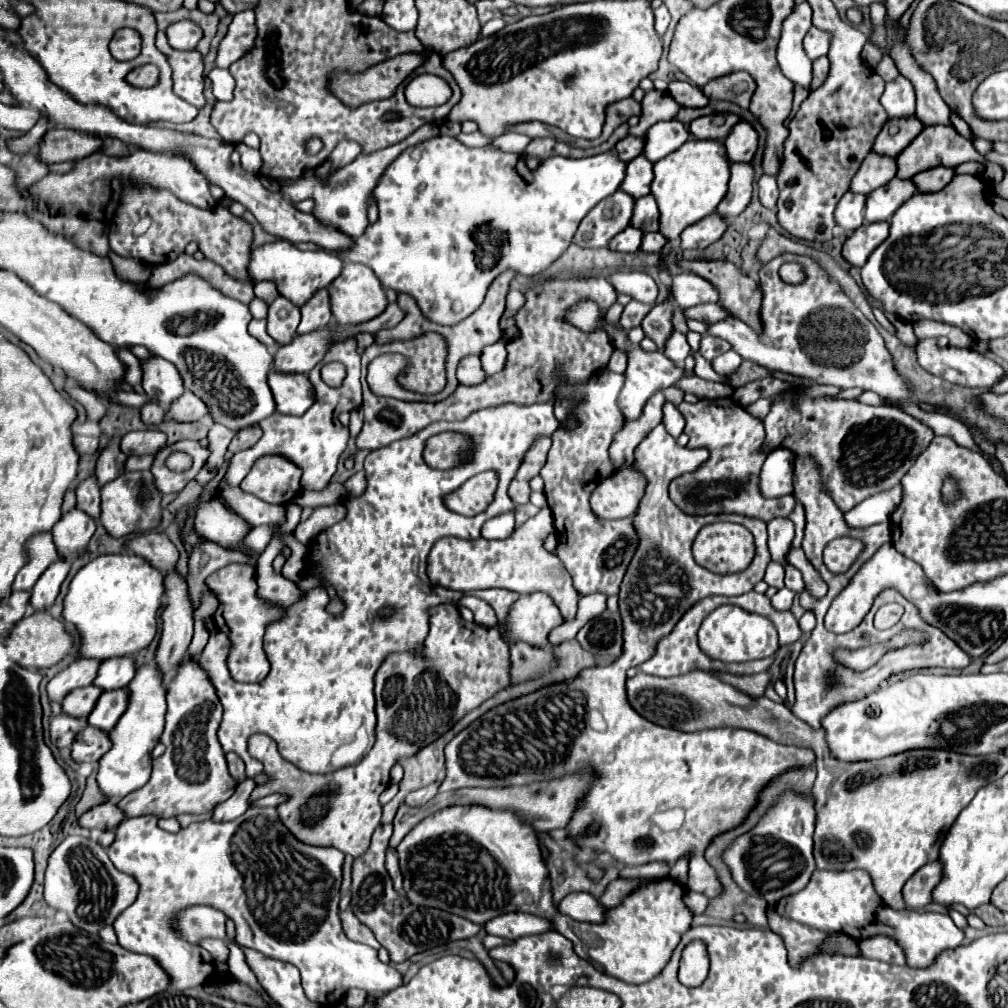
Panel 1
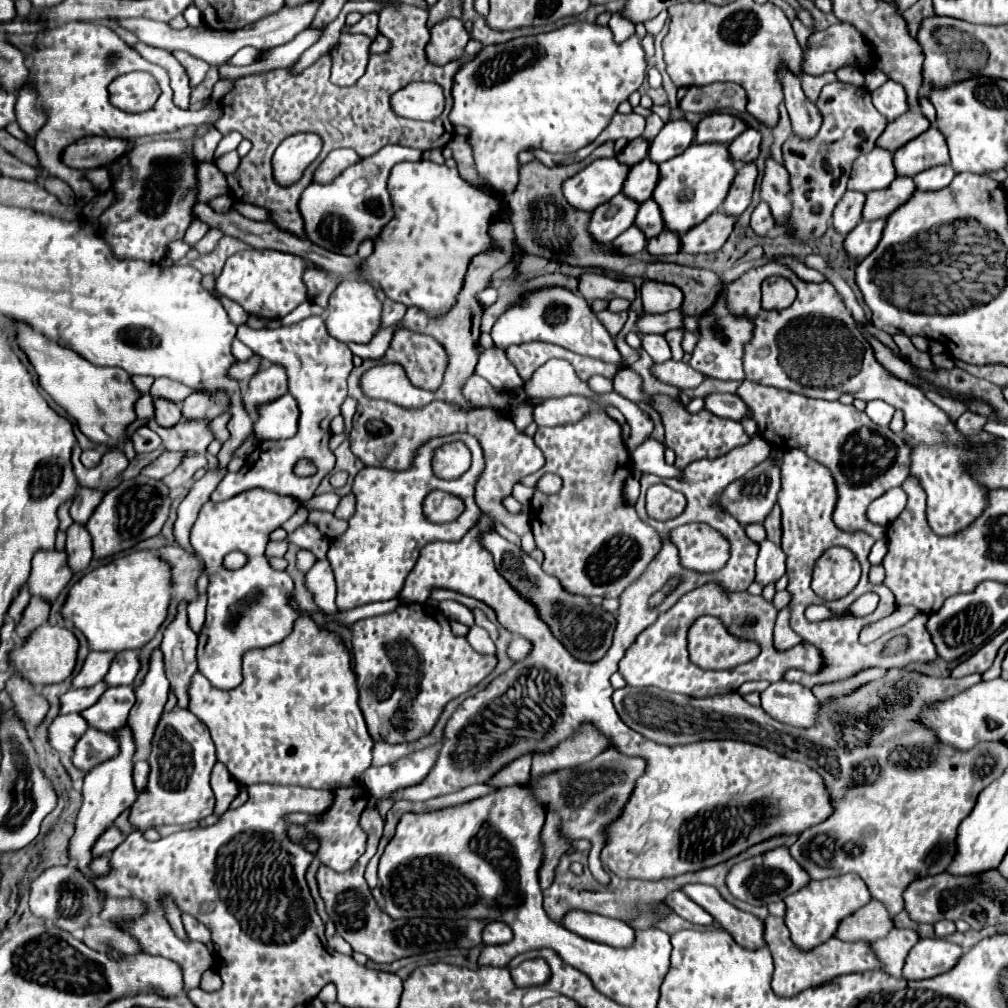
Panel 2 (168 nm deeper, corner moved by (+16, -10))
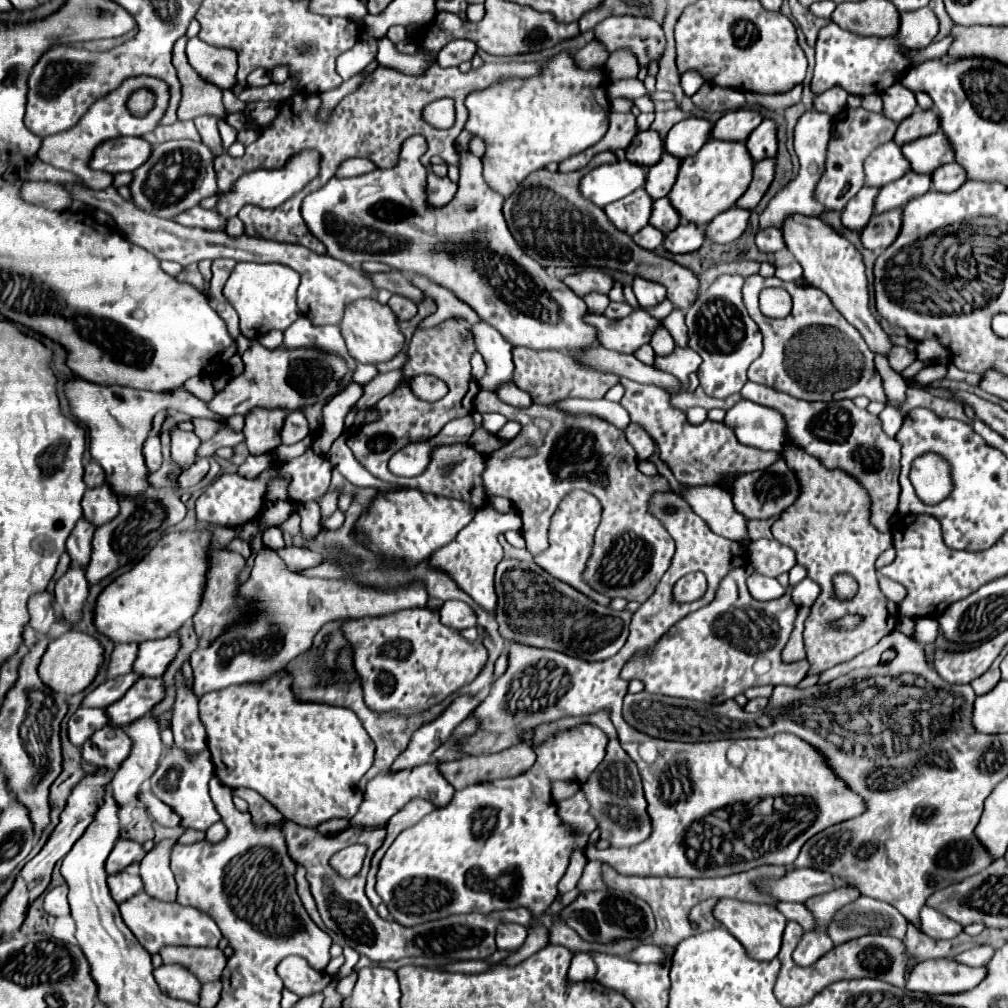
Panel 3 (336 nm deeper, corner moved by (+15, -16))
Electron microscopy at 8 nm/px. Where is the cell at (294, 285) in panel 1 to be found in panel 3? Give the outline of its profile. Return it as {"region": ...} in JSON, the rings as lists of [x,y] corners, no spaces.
{"region":[[[237,262],[225,284],[225,296],[229,298],[229,302],[233,304],[241,318],[241,334],[245,338],[255,340],[267,334],[269,330],[287,330],[301,316],[295,304],[297,286],[299,286],[297,272],[285,268],[283,264]]]}

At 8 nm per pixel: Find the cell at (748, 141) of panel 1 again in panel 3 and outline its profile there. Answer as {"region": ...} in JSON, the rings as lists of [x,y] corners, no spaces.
{"region":[[[763,120],[759,128],[747,138],[747,148],[755,160],[775,156],[777,154],[777,124],[773,120]]]}

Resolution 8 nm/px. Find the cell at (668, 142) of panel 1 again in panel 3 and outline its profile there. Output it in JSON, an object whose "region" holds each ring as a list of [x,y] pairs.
{"region":[[[687,118],[671,128],[665,138],[665,152],[673,156],[693,156],[711,138],[713,122],[707,118]]]}

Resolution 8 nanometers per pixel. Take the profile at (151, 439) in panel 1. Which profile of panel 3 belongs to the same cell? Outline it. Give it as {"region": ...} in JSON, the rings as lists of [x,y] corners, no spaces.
{"region":[[[103,484],[101,488],[87,490],[81,500],[81,508],[83,518],[95,528],[111,522],[119,514],[119,504],[117,500],[113,500],[113,492],[109,492],[107,484]]]}

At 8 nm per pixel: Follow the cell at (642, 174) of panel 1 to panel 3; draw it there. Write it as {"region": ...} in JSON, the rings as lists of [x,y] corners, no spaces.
{"region":[[[667,152],[661,156],[659,164],[651,166],[647,172],[647,182],[645,182],[645,190],[649,190],[649,196],[653,196],[653,200],[659,200],[663,196],[667,196],[677,180],[677,172],[681,166],[681,158],[677,156],[669,156]]]}

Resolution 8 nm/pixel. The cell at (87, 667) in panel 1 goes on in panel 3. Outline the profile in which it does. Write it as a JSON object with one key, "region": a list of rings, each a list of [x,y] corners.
{"region":[[[117,644],[113,654],[111,654],[111,666],[109,666],[109,678],[121,676],[133,670],[133,662],[137,660],[139,644]]]}

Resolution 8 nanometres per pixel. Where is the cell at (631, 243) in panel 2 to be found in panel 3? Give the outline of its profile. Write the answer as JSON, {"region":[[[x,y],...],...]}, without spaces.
{"region":[[[649,224],[649,226],[641,228],[641,232],[637,232],[637,234],[633,236],[633,240],[635,240],[637,244],[641,244],[641,248],[655,250],[655,248],[659,248],[661,242],[663,242],[663,232]]]}

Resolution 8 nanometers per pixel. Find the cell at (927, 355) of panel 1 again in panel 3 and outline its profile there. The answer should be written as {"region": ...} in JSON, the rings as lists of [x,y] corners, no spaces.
{"region":[[[893,346],[889,350],[889,366],[895,370],[895,372],[901,372],[903,368],[907,368],[913,360],[915,360],[915,354],[911,354],[907,348],[899,348],[899,346]]]}

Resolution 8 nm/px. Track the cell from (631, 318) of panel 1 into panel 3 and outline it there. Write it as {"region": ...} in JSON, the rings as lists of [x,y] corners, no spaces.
{"region":[[[611,302],[611,304],[607,306],[607,310],[605,310],[605,316],[617,320],[617,318],[629,316],[631,312],[633,312],[633,308],[631,308],[627,302]]]}

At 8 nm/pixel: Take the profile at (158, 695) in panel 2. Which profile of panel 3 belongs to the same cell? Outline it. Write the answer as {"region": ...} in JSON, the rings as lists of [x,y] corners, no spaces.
{"region":[[[151,714],[143,716],[141,720],[135,720],[133,724],[127,726],[127,732],[133,740],[133,750],[131,750],[131,756],[119,766],[119,770],[115,772],[113,780],[111,780],[111,794],[117,802],[119,808],[125,808],[127,804],[131,804],[133,800],[139,798],[139,792],[141,792],[141,784],[145,780],[149,780],[157,768],[157,762],[163,754],[163,744],[161,744],[161,734],[159,734],[159,724],[157,724],[157,718],[153,718]]]}

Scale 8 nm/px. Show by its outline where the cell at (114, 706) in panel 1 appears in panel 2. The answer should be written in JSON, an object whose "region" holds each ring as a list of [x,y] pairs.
{"region":[[[132,686],[108,688],[100,700],[82,712],[88,726],[100,732],[112,732],[126,724],[128,712],[134,706],[134,690]]]}

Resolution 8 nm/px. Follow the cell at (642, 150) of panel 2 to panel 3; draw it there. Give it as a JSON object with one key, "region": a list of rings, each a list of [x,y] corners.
{"region":[[[645,130],[633,138],[633,142],[625,148],[627,160],[641,164],[641,166],[653,166],[661,160],[661,136],[655,130]]]}

